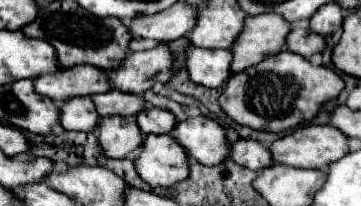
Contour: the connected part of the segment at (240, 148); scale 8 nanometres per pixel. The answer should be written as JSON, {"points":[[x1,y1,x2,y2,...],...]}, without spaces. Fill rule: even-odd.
{"points":[[239,140,237,144,233,144,231,160,251,170,265,170,267,166,273,166,271,150,259,140]]}

